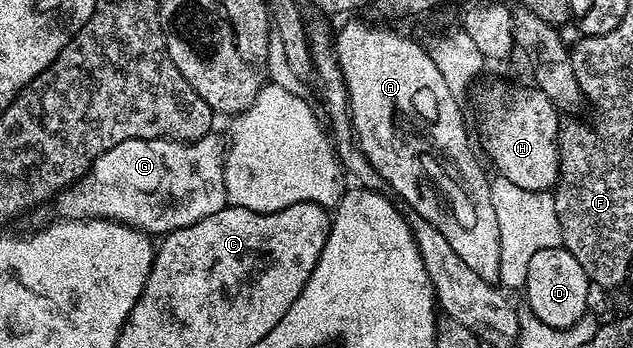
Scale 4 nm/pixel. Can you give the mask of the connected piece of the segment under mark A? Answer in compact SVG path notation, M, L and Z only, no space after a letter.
M373 23L343 24L341 32L338 30L335 35L335 50L337 64L345 78L345 88L349 91L353 134L367 161L381 174L382 182L393 189L392 194L406 208L413 207L409 209L423 216L439 229L439 233L443 233L443 237L447 237L451 249L459 253L461 260L467 261L467 269L475 269L483 281L496 284L499 273L499 220L495 217L495 205L491 205L491 179L485 176L469 144L462 104L447 89L428 50L397 31L376 27Z

